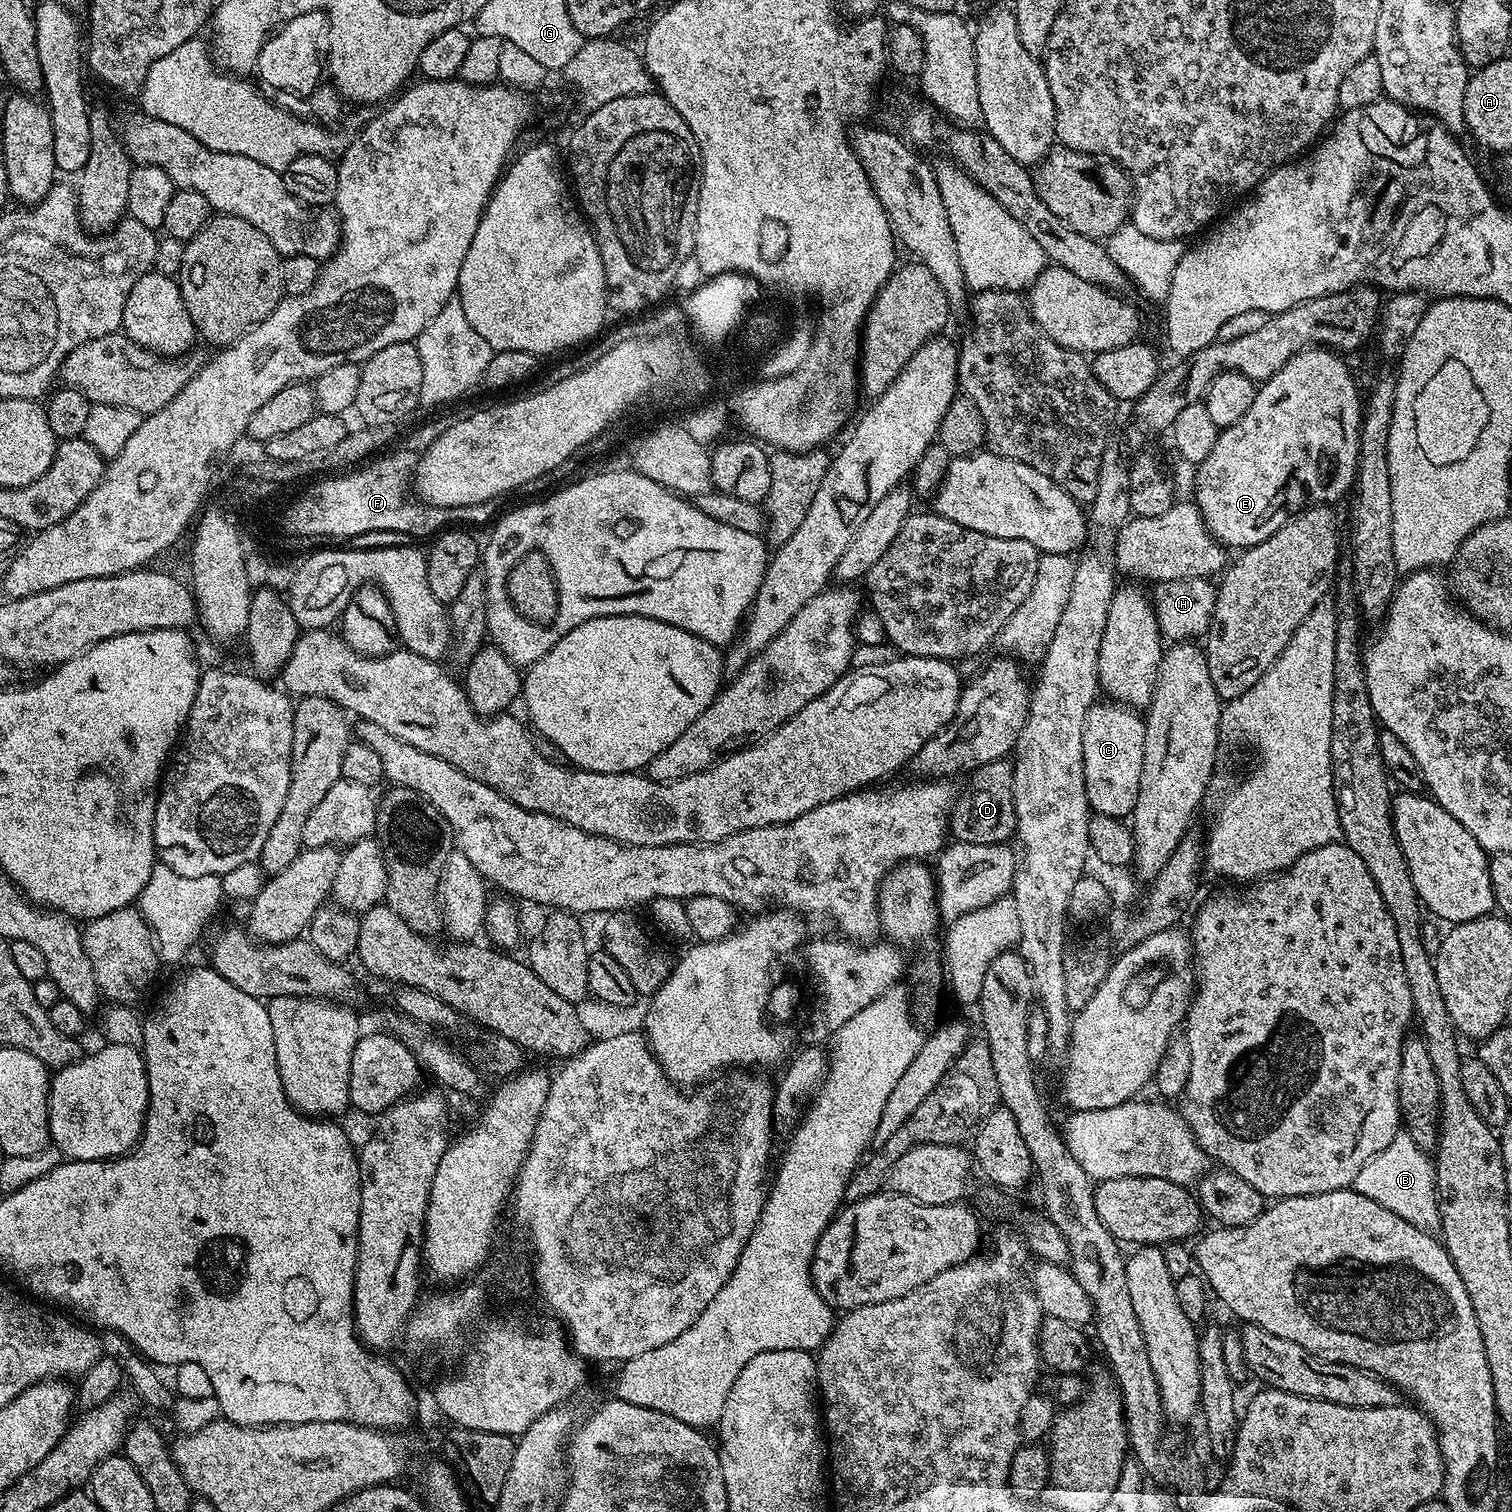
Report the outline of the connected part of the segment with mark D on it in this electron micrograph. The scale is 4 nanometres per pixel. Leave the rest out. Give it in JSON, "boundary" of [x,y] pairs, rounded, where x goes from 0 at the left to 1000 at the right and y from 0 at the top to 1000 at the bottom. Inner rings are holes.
{"boundary":[[[666,502],[658,503],[642,511],[640,519],[630,532],[628,550],[636,558],[663,558],[672,553],[670,506]]]}

